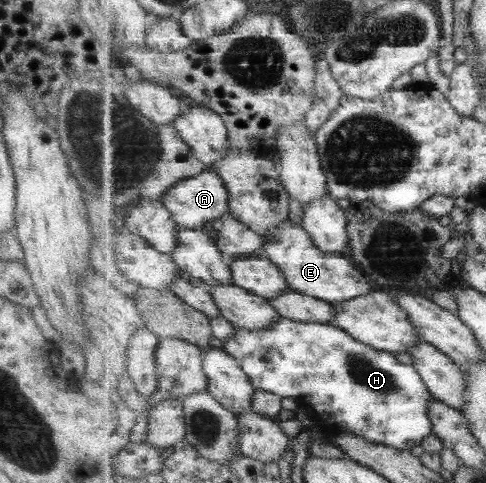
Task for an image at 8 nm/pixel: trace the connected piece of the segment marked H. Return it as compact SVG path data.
M282 317L274 325L266 329L254 331L234 326L234 330L235 333L224 342L224 349L232 355L232 357L237 358L237 360L242 363L243 370L249 375L249 379L253 382L254 387L257 389L265 389L280 397L292 397L298 401L300 398L305 397L305 403L314 407L317 413L316 417L320 423L323 424L324 421L328 419L327 428L324 429L324 432L327 434L334 434L338 431L341 431L341 433L353 433L358 437L365 437L368 441L373 441L374 443L381 443L382 445L389 445L396 449L406 450L410 450L412 447L416 447L416 445L421 445L426 437L430 437L434 434L433 421L429 413L431 403L435 397L430 393L426 383L424 383L422 375L418 373L413 366L408 367L408 365L402 365L402 363L398 361L396 354L374 349L370 347L370 345L366 345L358 341L357 338L352 337L346 330L330 323L294 321L293 319Z

